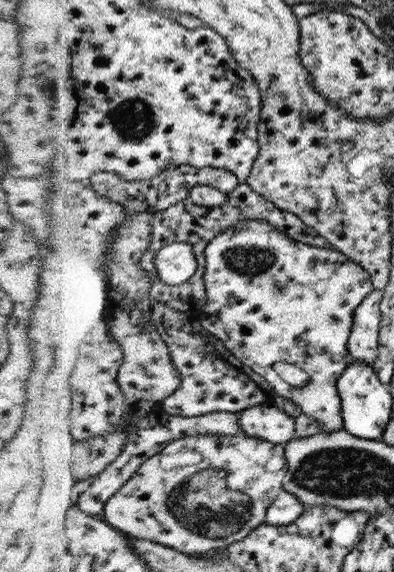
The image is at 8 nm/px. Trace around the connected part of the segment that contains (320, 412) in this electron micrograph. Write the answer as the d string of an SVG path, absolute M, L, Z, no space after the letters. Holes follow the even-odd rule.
M250 219L245 220L239 225L235 225L233 229L225 230L223 234L217 235L213 242L207 246L206 255L208 258L208 266L205 281L208 284L209 310L201 314L202 324L204 328L211 334L222 339L227 347L241 360L248 364L257 373L263 375L269 380L272 387L277 391L277 394L283 398L290 399L297 404L302 412L312 417L315 421L323 426L321 432L333 434L336 431L344 429L343 403L340 399L339 389L336 384L339 382L341 375L344 374L345 368L349 362L348 339L352 335L352 325L355 321L356 307L367 298L374 290L374 284L368 271L365 271L361 264L349 259L344 253L335 249L327 249L321 247L313 247L309 244L303 244L290 235L287 235L283 230L280 230L276 225L273 225L269 220ZM277 363L291 363L299 369L303 369L309 375L309 381L303 385L291 385L279 371L277 371Z

